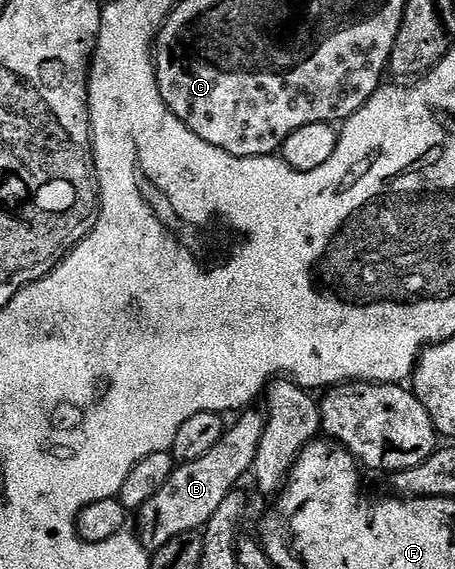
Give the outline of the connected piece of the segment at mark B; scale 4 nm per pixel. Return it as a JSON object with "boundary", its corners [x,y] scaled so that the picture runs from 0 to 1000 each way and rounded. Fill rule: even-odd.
{"boundary":[[[560,721],[536,722],[519,745],[497,747],[488,770],[477,777],[477,784],[468,784],[468,791],[459,791],[459,798],[411,815],[393,815],[363,851],[303,895],[301,949],[312,961],[338,967],[363,960],[363,953],[371,953],[371,946],[389,938],[444,930],[446,923],[459,917],[459,910],[468,910],[468,902],[475,900],[477,889],[486,889],[486,880],[523,852],[516,849],[541,830],[545,835],[558,824],[582,731],[576,722],[552,722]]]}

